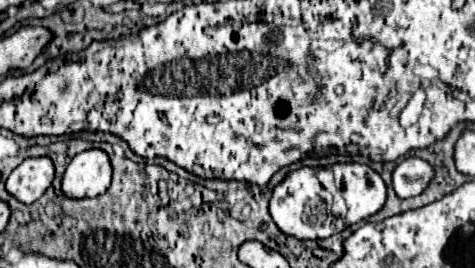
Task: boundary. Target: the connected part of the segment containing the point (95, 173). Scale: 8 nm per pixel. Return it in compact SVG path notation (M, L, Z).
M90 148L72 158L64 172L62 190L72 198L94 198L108 190L112 182L112 164L104 150Z

